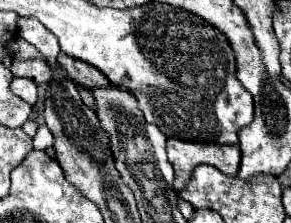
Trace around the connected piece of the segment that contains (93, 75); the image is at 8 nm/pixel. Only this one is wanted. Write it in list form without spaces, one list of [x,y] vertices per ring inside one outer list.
[[[59,53],[59,65],[67,71],[67,77],[73,83],[77,83],[85,89],[97,89],[97,87],[109,85],[109,79],[99,69],[93,69],[93,67],[85,65],[83,61],[77,61],[73,57],[65,57],[63,53]]]

